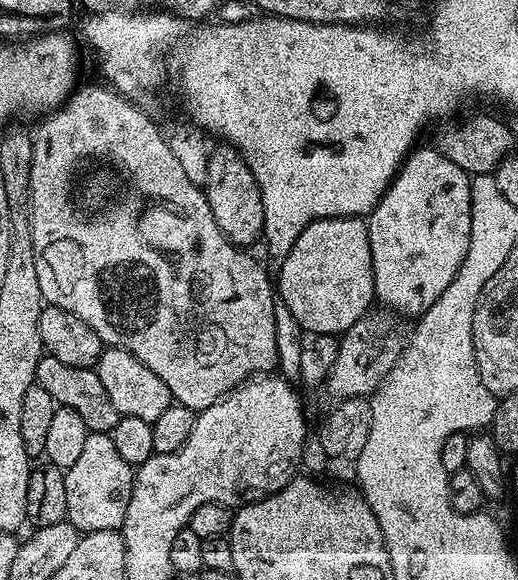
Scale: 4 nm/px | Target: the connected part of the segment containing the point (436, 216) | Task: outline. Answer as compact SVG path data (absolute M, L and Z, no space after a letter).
M414 147L405 163L389 183L383 198L367 217L369 245L373 263L373 291L378 305L386 304L401 316L420 318L430 306L451 286L463 258L467 258L467 246L471 246L471 190L470 173L459 170L436 147Z

